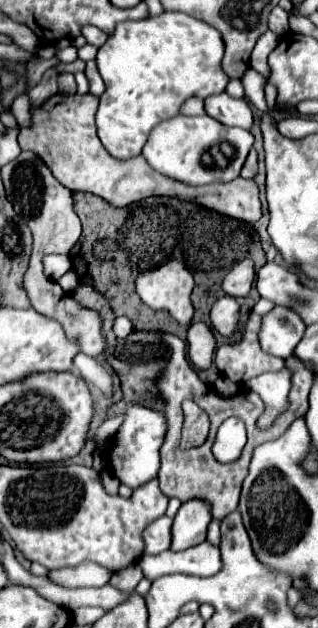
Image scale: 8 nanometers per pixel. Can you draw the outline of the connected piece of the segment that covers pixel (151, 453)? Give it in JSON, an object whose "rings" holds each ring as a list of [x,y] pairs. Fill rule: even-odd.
{"rings":[[[123,401],[113,403],[109,409],[109,415],[125,415],[123,425],[119,427],[119,433],[115,437],[115,443],[109,451],[109,467],[115,473],[115,477],[121,479],[121,483],[129,485],[131,489],[137,489],[145,483],[149,483],[151,479],[157,477],[159,473],[159,449],[165,441],[165,433],[167,433],[167,419],[161,411],[153,411],[149,407],[143,405],[127,405]]]}

